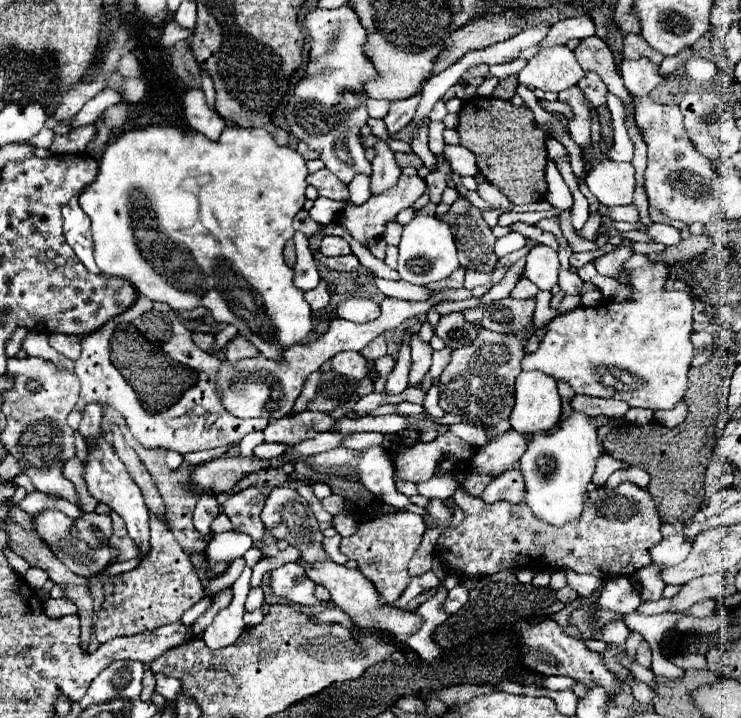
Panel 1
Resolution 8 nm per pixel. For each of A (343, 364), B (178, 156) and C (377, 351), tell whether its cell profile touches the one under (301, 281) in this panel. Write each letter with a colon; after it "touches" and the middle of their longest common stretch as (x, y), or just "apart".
A: apart
B: touches (293, 282)
C: apart

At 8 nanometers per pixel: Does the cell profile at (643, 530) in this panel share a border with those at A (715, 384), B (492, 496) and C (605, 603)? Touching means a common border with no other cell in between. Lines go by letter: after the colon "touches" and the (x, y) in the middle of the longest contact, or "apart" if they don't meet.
A: touches (654, 504)
B: touches (499, 501)
C: touches (617, 576)

